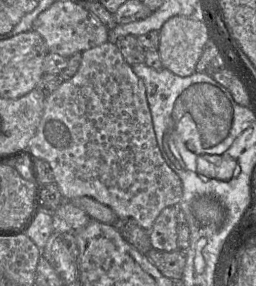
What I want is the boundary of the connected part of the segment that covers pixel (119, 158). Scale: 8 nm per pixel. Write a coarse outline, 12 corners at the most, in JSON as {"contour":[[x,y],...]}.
{"contour":[[115,41],[46,96],[27,149],[65,201],[149,234],[181,179]]}

